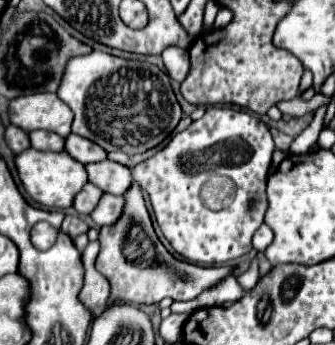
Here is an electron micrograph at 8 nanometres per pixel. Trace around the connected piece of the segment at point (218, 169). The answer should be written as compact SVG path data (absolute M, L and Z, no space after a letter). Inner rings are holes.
M211 106L211 108L207 108L207 112L201 120L191 122L189 128L175 134L173 140L161 152L157 152L149 160L137 164L135 168L131 168L131 174L133 174L133 180L137 180L141 184L141 188L149 194L149 200L151 200L151 206L155 212L155 220L163 232L163 236L167 238L167 242L173 246L173 250L177 254L181 254L185 260L189 260L193 264L203 264L203 266L223 264L223 262L245 256L253 248L251 236L263 224L263 216L267 210L265 184L267 184L267 172L271 166L273 146L275 146L275 142L271 138L271 132L269 132L267 124L263 124L259 118L255 118L247 112L233 110L233 108ZM213 174L231 178L237 188L233 202L221 210L211 210L201 200L201 188Z

